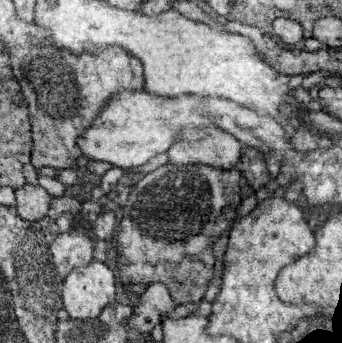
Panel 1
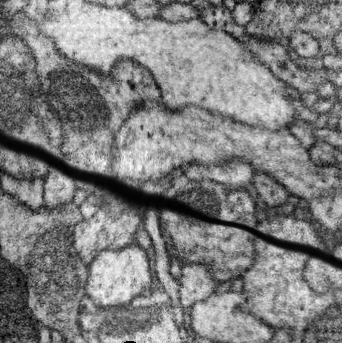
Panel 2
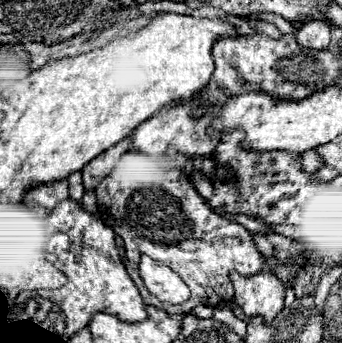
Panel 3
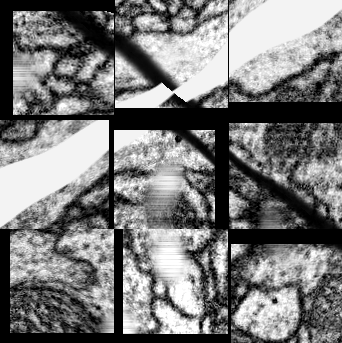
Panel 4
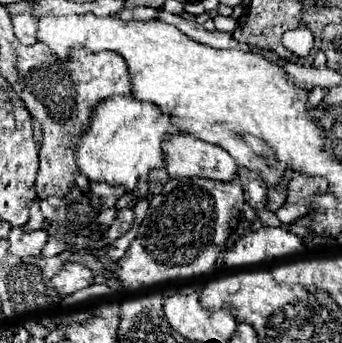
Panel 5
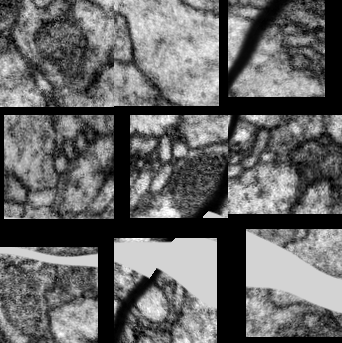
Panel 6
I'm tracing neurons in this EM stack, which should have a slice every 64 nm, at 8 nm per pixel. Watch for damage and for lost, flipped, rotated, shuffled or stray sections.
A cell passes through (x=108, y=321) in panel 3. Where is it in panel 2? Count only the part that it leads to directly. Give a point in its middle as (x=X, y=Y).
(x=216, y=318)

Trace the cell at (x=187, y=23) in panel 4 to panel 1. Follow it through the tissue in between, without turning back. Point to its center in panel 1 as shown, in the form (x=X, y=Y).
(x=130, y=0)

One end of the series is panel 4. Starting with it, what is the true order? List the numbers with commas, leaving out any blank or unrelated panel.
4, 2, 1, 5, 6, 3

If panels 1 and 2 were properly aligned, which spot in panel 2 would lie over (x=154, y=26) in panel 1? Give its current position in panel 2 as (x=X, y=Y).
(x=162, y=33)

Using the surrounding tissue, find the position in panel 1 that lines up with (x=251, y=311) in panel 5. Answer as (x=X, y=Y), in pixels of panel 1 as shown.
(x=259, y=333)

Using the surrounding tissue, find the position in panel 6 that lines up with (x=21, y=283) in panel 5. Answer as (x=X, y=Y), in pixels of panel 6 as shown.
(x=12, y=292)

